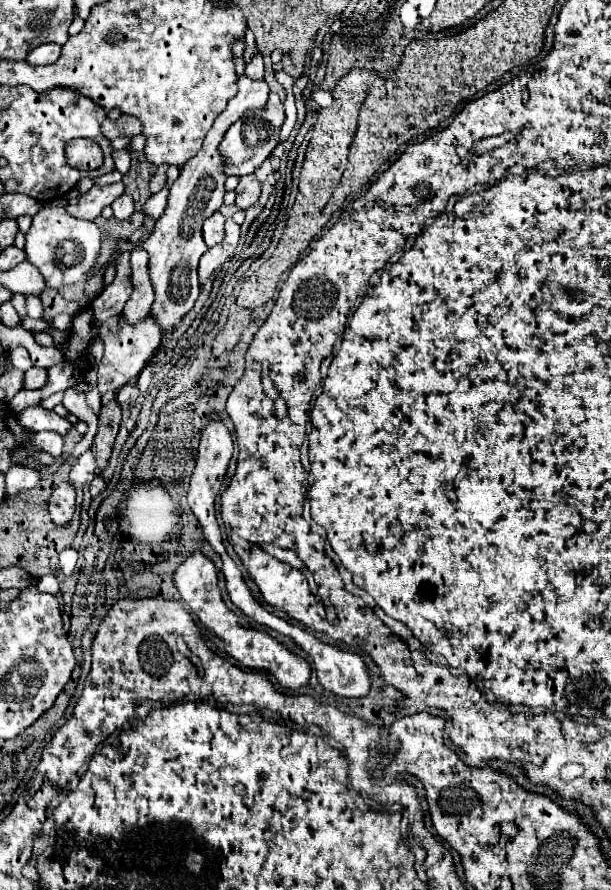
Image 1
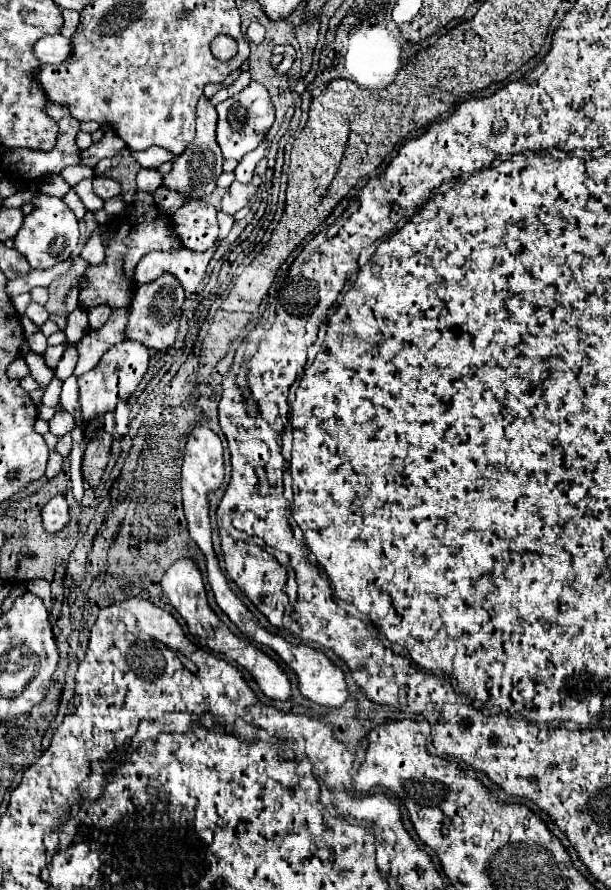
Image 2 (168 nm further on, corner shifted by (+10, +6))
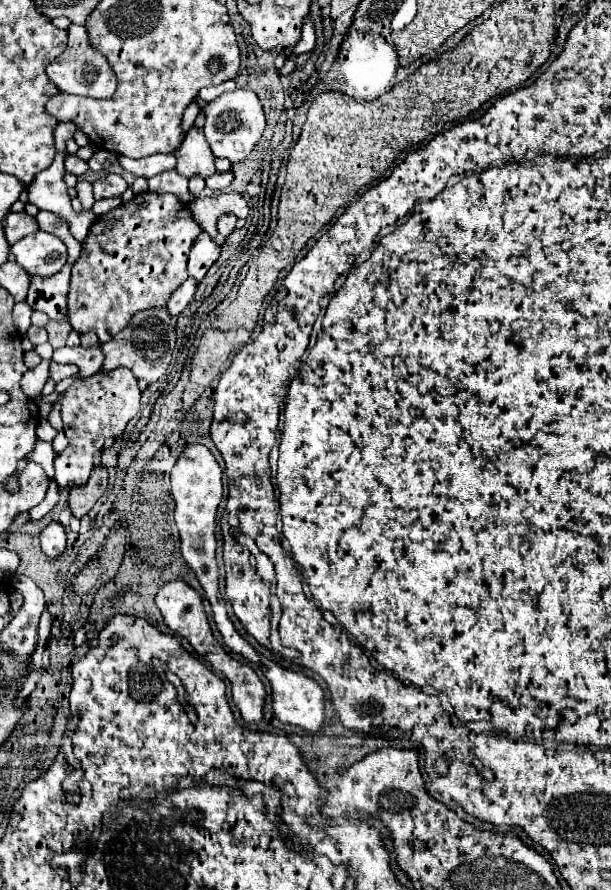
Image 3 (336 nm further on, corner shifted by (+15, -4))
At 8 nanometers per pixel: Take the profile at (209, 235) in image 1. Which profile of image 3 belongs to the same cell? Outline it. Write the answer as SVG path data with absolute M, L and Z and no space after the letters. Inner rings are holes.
M203 232L195 240L195 244L189 252L189 276L195 282L201 282L205 276L205 270L217 260L217 254L219 254L219 246L211 240L211 236L207 232Z

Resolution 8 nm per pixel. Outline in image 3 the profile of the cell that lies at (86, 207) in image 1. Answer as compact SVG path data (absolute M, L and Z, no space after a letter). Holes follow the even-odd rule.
M107 174L107 176L99 178L99 180L93 184L95 200L121 196L127 188L129 188L129 186L127 186L127 182L125 182L125 180L123 180L123 176L119 176L119 174Z

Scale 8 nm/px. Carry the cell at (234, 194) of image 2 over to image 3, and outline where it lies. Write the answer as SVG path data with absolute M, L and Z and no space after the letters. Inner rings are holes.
M223 214L219 220L217 220L217 230L219 230L219 236L221 238L227 238L233 230L235 230L235 222L237 222L237 216L235 214Z

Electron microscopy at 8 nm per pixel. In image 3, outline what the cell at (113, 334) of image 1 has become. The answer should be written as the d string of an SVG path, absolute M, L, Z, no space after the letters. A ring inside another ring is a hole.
M127 368L113 370L109 374L97 372L97 376L73 380L73 384L59 400L63 432L69 440L67 448L55 458L55 482L59 486L59 492L87 484L91 468L95 466L95 456L105 448L105 444L117 440L123 434L127 422L137 416L139 398L139 384L133 380L133 374Z

